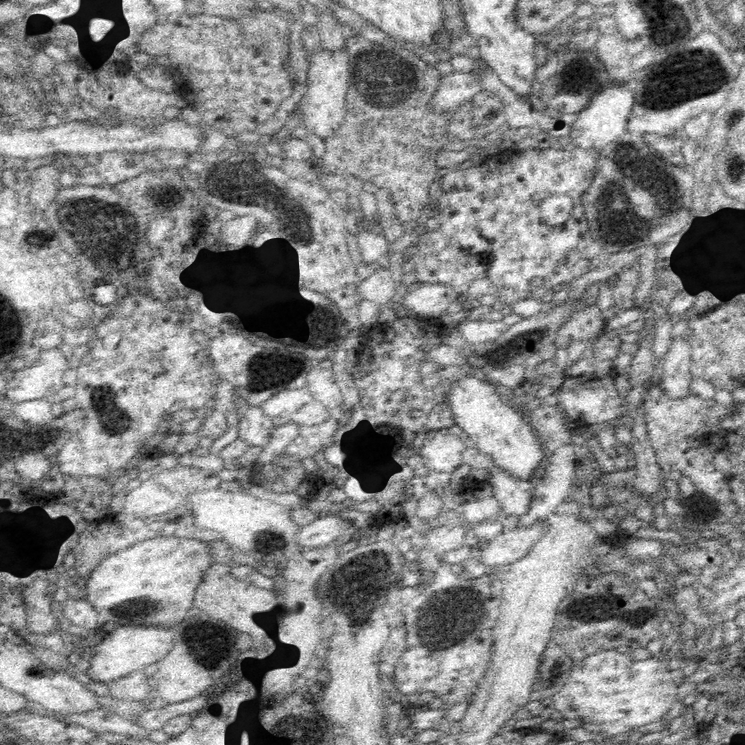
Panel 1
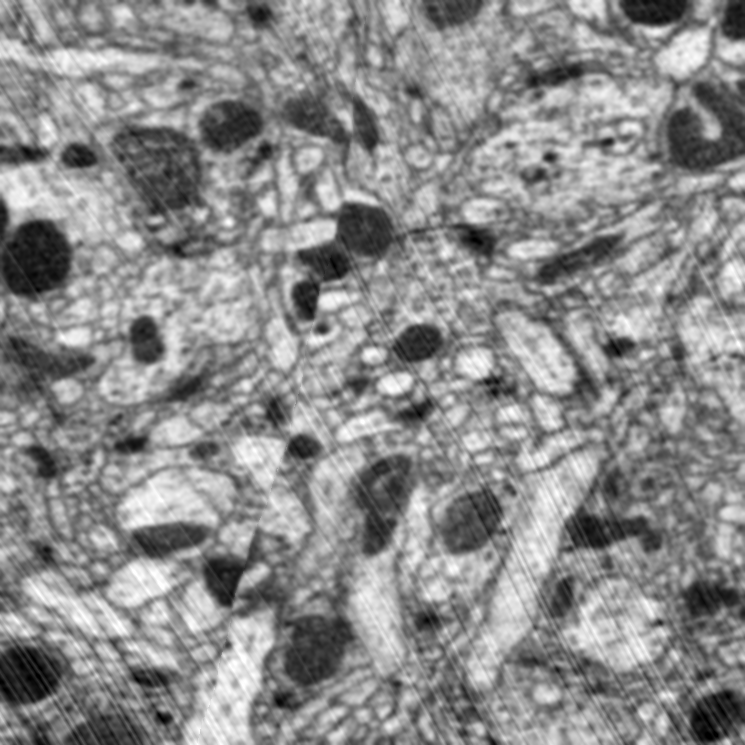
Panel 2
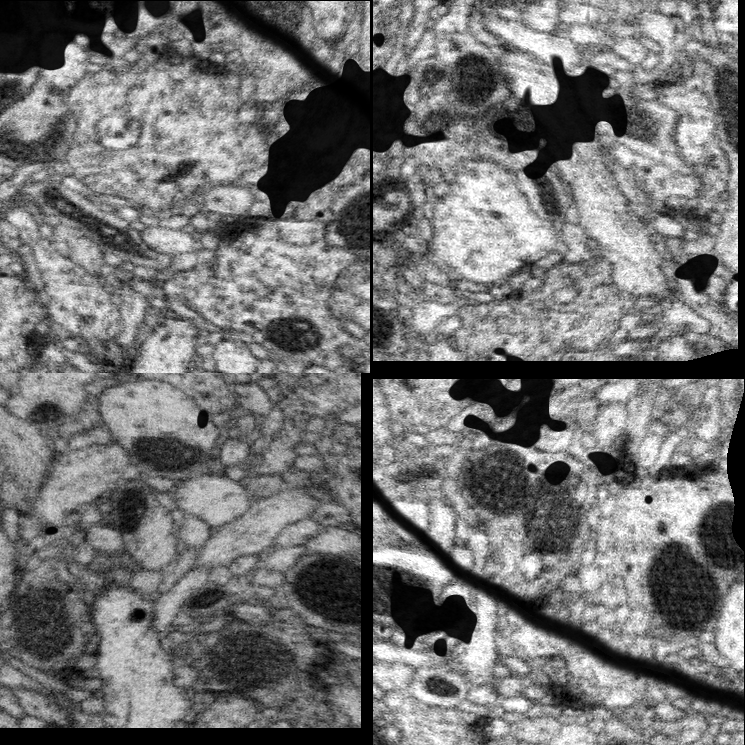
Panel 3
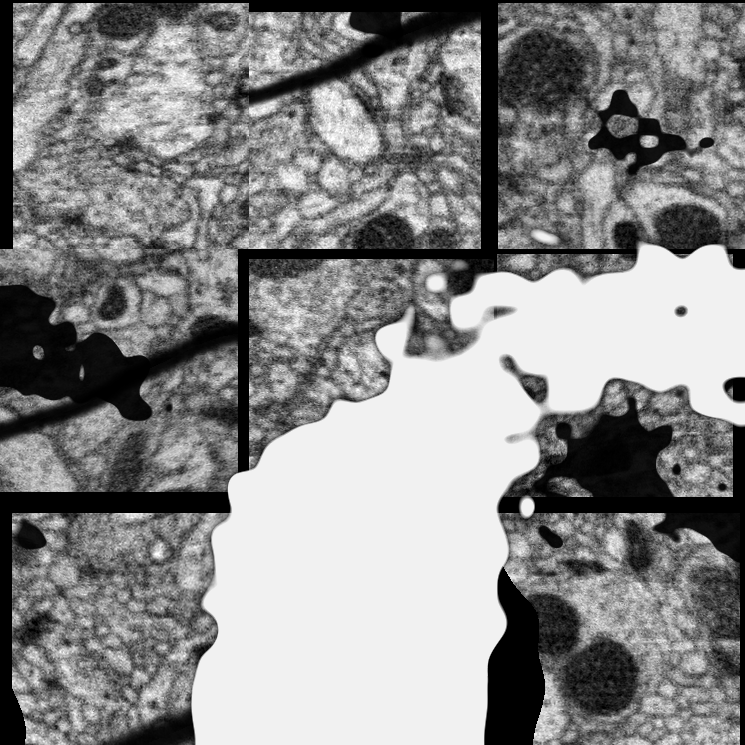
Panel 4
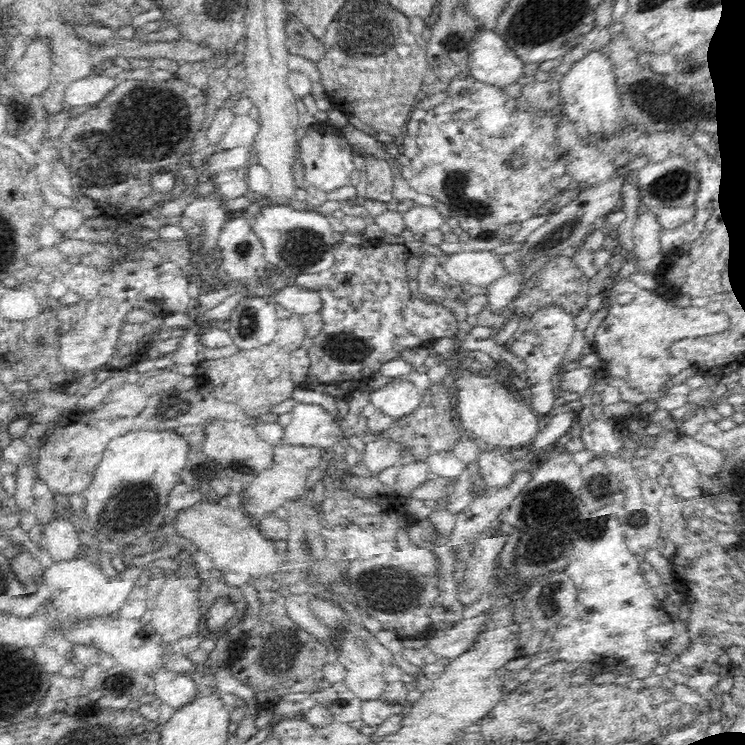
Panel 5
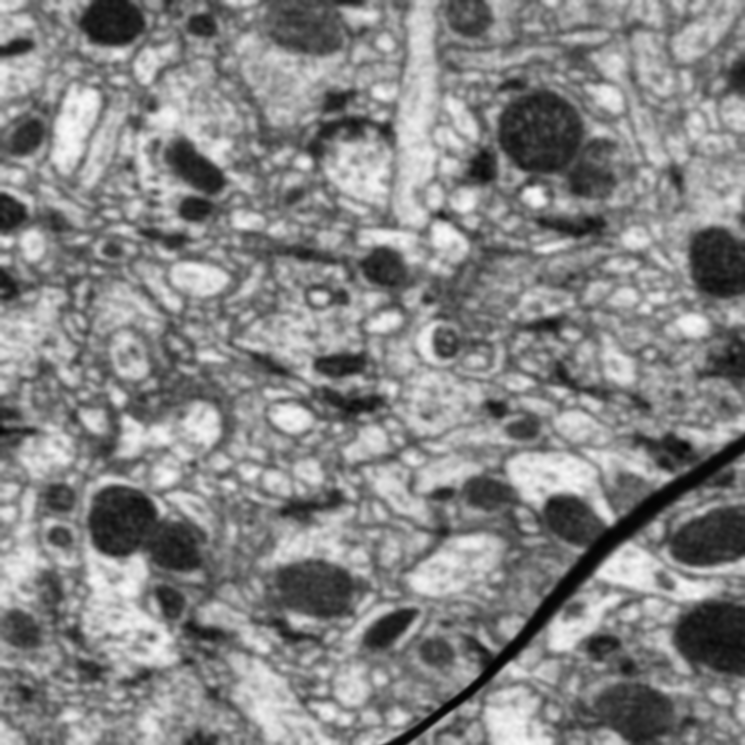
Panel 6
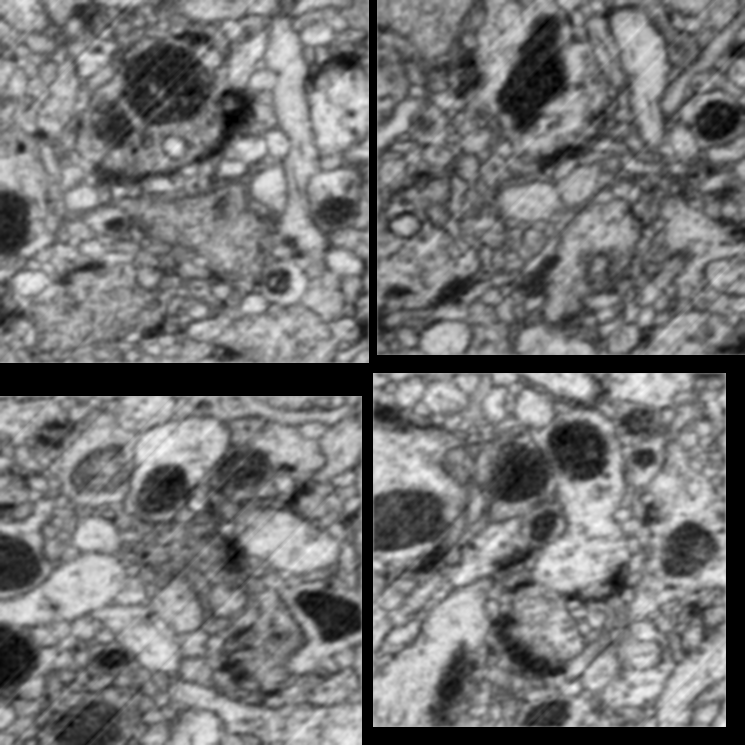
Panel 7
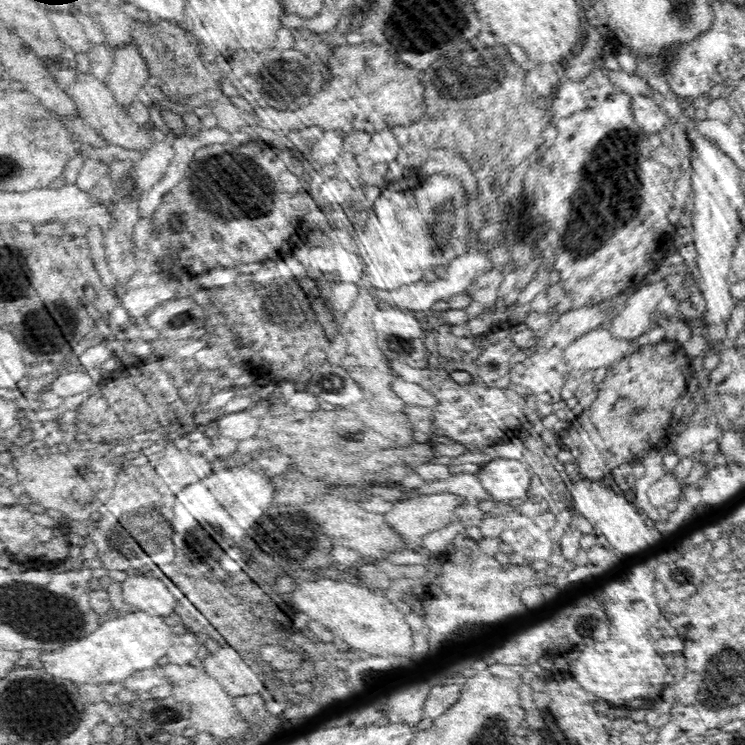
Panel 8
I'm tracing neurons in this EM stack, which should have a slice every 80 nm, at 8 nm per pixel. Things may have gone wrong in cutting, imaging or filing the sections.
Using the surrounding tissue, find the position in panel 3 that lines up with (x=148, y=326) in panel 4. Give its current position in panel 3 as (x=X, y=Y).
(x=392, y=692)

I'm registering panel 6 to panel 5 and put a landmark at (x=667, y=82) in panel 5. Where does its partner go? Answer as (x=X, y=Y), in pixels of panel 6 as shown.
(x=13, y=122)

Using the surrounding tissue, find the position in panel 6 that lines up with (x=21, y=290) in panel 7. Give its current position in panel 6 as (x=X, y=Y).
(x=704, y=333)

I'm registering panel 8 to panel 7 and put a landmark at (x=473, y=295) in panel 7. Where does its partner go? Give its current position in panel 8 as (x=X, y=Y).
(x=530, y=441)

